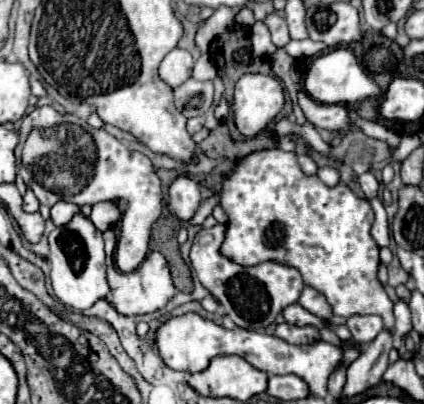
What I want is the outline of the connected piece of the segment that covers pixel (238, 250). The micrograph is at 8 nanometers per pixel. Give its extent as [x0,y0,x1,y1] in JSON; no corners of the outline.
[221,148,395,332]

